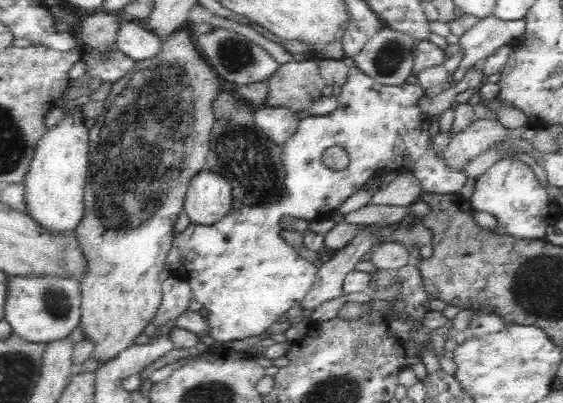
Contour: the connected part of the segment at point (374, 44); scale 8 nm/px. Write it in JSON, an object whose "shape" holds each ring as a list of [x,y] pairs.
{"shape":[[[384,25],[378,30],[372,38],[370,38],[360,56],[354,58],[356,67],[362,73],[370,76],[374,81],[384,85],[402,85],[407,83],[407,79],[411,76],[414,68],[414,51],[416,46],[422,42],[422,39],[416,39],[412,35],[400,32],[392,27]]]}

